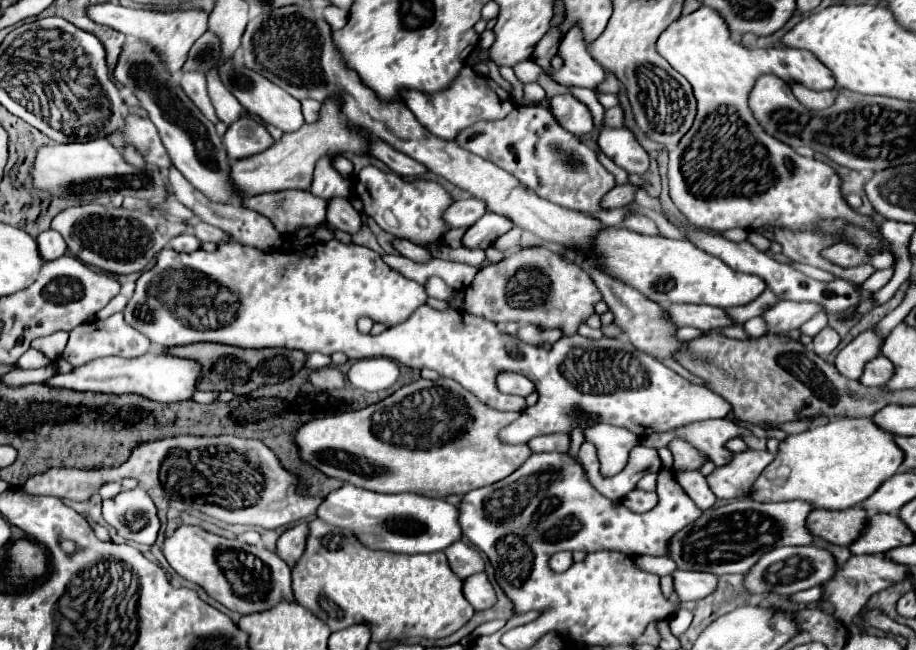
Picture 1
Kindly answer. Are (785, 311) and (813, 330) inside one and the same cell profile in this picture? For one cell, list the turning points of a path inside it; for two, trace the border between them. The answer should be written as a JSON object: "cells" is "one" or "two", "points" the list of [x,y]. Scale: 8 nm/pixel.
{"cells":"two","points":[[801,329],[801,326],[803,326],[803,324],[806,324],[809,320],[812,320],[816,315],[819,315],[819,312],[824,311]]}

